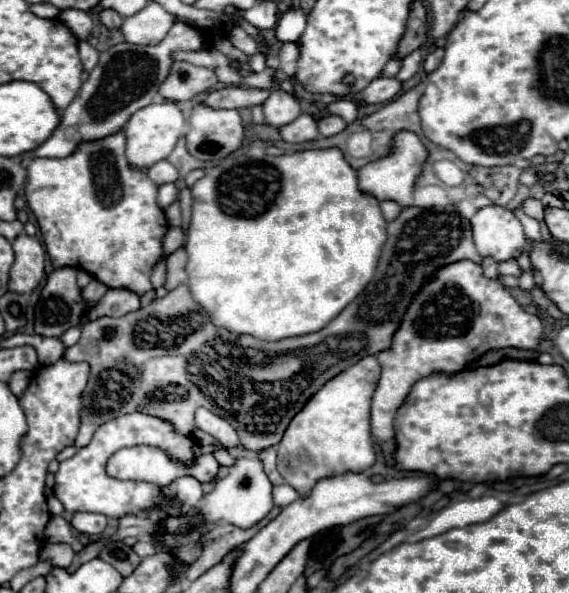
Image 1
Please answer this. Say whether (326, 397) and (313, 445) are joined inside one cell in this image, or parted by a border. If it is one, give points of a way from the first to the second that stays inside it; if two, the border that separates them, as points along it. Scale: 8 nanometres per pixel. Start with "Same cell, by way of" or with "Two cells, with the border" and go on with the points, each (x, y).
Same cell, by way of (305, 425)

